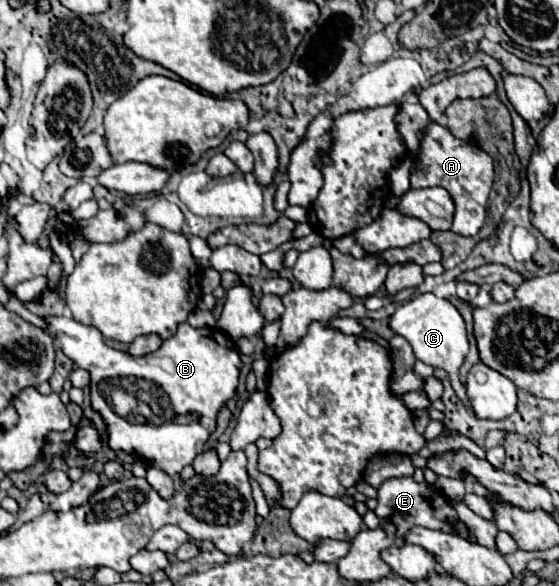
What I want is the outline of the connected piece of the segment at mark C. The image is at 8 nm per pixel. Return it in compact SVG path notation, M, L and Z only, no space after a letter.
M423 293L411 301L405 301L389 317L389 327L411 343L413 353L419 361L423 361L431 367L445 369L449 373L455 389L459 389L459 367L461 367L465 355L469 353L469 339L467 339L467 331L465 331L465 321L449 299L439 299L433 293Z

